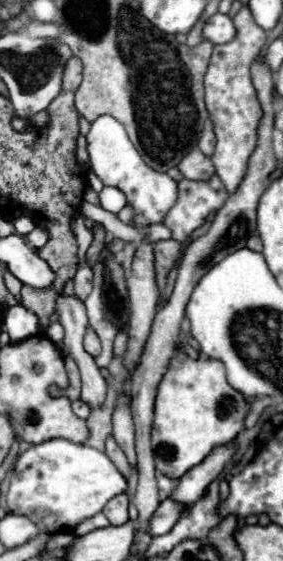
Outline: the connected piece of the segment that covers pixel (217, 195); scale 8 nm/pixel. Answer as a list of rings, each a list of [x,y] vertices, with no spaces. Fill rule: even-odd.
[[[212,175],[208,181],[180,181],[178,201],[162,223],[172,231],[172,239],[184,243],[210,211],[218,211],[224,205],[226,197],[228,191],[218,175]]]

